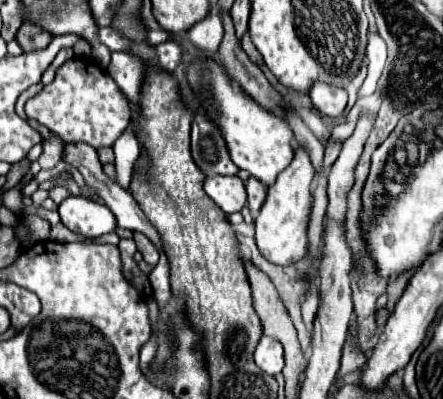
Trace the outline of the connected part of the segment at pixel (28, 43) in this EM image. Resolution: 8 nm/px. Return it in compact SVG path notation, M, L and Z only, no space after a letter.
M24 22L16 34L16 40L24 52L44 50L50 44L50 38L52 38L52 34L48 34L46 30L42 30L38 26L32 26L28 22Z

